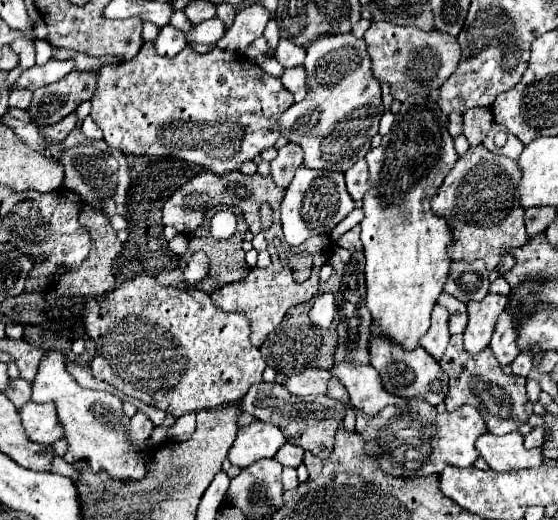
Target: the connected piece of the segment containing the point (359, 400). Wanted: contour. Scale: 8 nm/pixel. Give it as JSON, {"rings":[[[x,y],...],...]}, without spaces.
{"rings":[[[338,363],[332,367],[332,375],[348,389],[350,405],[364,411],[366,415],[374,415],[386,405],[404,405],[404,399],[382,389],[380,375],[372,365]]]}

